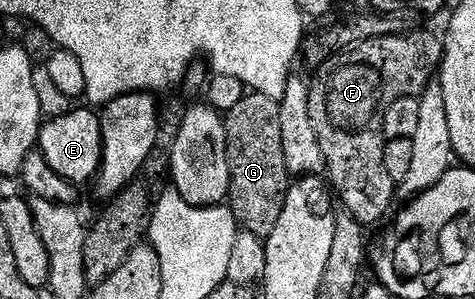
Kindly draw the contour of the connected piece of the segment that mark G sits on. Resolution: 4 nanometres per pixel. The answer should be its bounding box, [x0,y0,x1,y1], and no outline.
[224,92,290,238]

